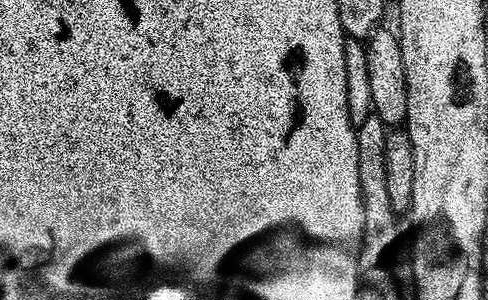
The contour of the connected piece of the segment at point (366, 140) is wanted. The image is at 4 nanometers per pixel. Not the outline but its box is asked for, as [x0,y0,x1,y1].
[357,115,399,270]

